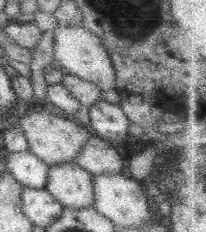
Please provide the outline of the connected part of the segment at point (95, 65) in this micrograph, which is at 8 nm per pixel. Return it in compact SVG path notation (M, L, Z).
M59 27L53 31L53 57L64 73L94 83L99 89L115 89L115 70L99 37L81 27Z

